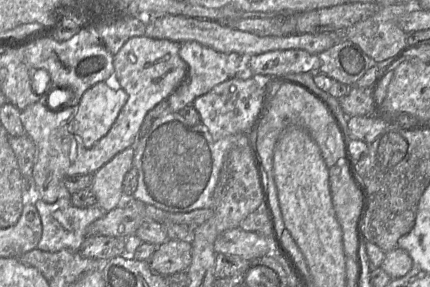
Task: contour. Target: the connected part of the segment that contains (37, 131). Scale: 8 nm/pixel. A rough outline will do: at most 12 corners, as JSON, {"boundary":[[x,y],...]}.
{"boundary":[[130,38],[76,106],[21,111],[39,199],[133,145],[188,73],[180,43]]}

